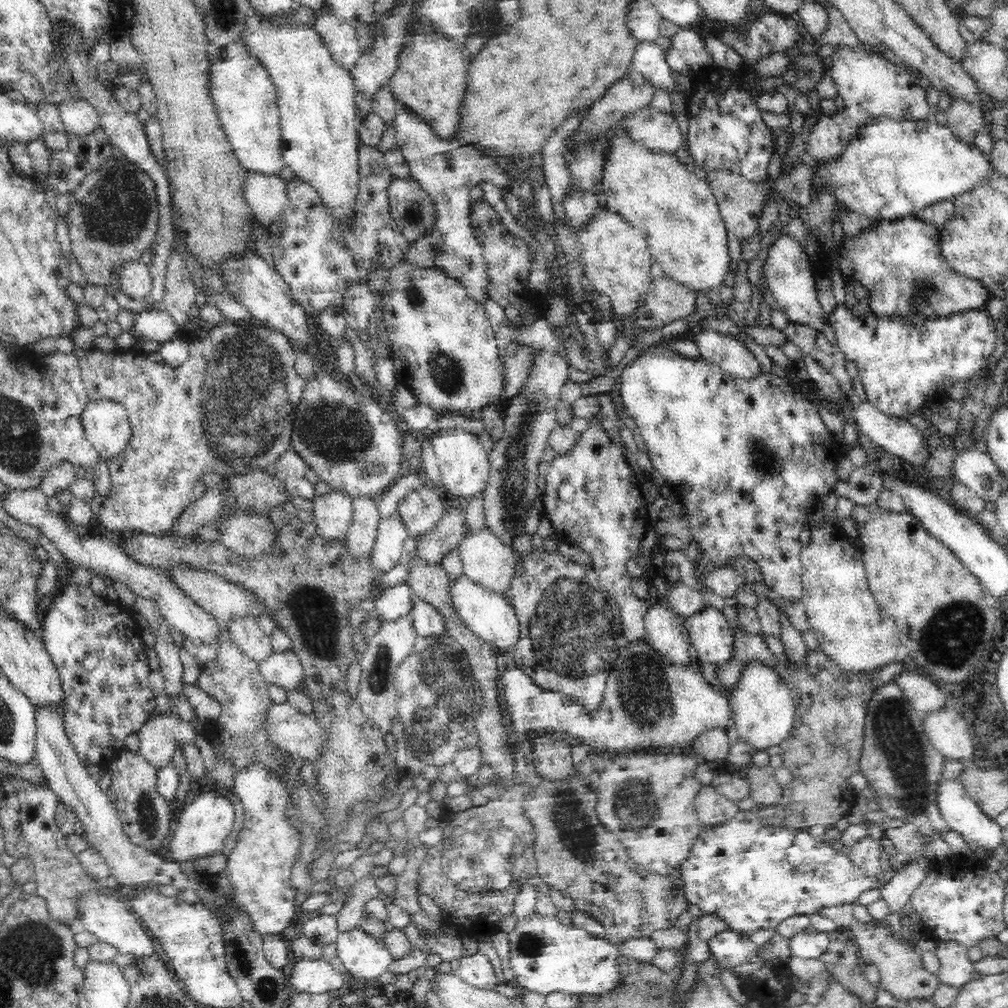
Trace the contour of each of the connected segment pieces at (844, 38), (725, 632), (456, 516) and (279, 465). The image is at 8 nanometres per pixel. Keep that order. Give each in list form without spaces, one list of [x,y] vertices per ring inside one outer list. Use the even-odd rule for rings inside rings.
[[[830,2],[824,5],[824,9],[828,13],[828,26],[824,28],[824,32],[820,32],[815,37],[814,42],[817,48],[826,46],[826,44],[862,46],[857,34],[852,30],[848,22],[846,22],[840,10],[836,9]]]
[[[708,605],[696,616],[685,619],[683,627],[691,643],[693,656],[709,666],[727,667],[735,657],[735,635],[726,618],[716,607]]]
[[[457,500],[449,501],[448,509],[435,529],[416,538],[416,557],[420,557],[430,566],[440,565],[444,555],[458,546],[462,538],[468,534],[468,530],[465,529],[464,506]]]
[[[291,448],[275,462],[274,476],[284,484],[289,500],[294,496],[300,496],[312,502],[316,497],[315,486],[307,480],[308,470],[309,466],[306,462]]]

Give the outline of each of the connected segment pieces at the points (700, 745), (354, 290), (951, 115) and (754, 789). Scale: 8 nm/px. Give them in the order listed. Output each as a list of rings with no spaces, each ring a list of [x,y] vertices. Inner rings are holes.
[[[713,728],[701,732],[691,742],[689,750],[702,761],[724,760],[731,744],[728,742],[726,728]]]
[[[356,282],[350,284],[343,294],[342,308],[346,318],[347,331],[364,331],[368,318],[378,299],[370,293],[367,286]]]
[[[954,99],[945,113],[946,125],[951,128],[951,132],[958,141],[966,145],[975,145],[976,132],[985,124],[982,111],[962,99]]]
[[[751,764],[747,770],[747,781],[750,785],[750,796],[753,804],[761,804],[762,807],[771,807],[782,800],[782,786],[778,785],[774,777],[774,768],[756,767]]]

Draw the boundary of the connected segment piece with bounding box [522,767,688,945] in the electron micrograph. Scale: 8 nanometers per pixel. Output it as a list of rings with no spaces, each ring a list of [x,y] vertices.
[[[572,768],[572,774],[562,780],[541,778],[538,785],[530,786],[530,792],[522,800],[522,808],[529,824],[534,828],[535,860],[537,876],[549,889],[562,891],[574,899],[577,910],[584,911],[604,925],[605,937],[618,944],[627,938],[651,938],[655,930],[674,927],[678,916],[686,910],[688,900],[685,896],[685,883],[681,876],[665,878],[650,873],[644,867],[635,864],[629,852],[622,846],[618,836],[608,831],[599,822],[596,814],[598,793],[596,783],[584,778]]]

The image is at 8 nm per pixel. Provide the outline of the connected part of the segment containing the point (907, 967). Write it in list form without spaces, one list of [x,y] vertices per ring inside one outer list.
[[[853,904],[820,908],[818,914],[824,918],[830,918],[838,925],[846,926],[851,938],[860,950],[862,961],[866,965],[869,964],[878,968],[881,976],[879,988],[888,990],[898,1002],[903,1002],[907,1006],[911,1006],[916,1001],[932,998],[934,991],[940,984],[938,975],[925,970],[921,961],[922,952],[917,952],[915,947],[912,947],[912,941],[904,937],[900,939],[896,935],[893,936],[894,934],[882,924],[872,921],[864,923],[854,919]]]

